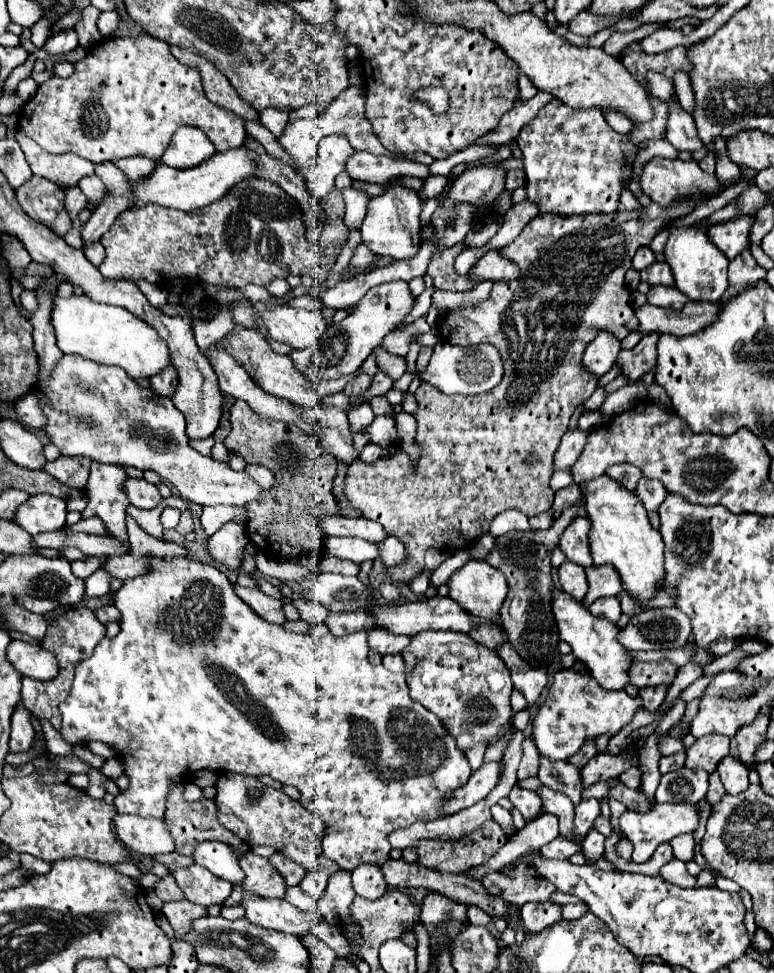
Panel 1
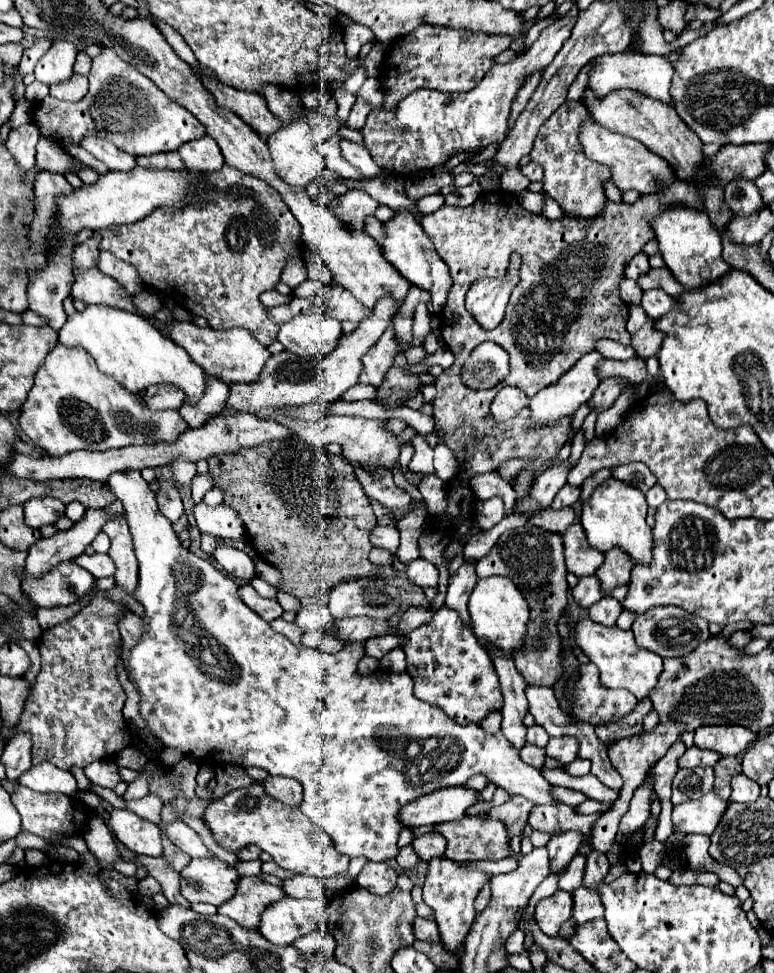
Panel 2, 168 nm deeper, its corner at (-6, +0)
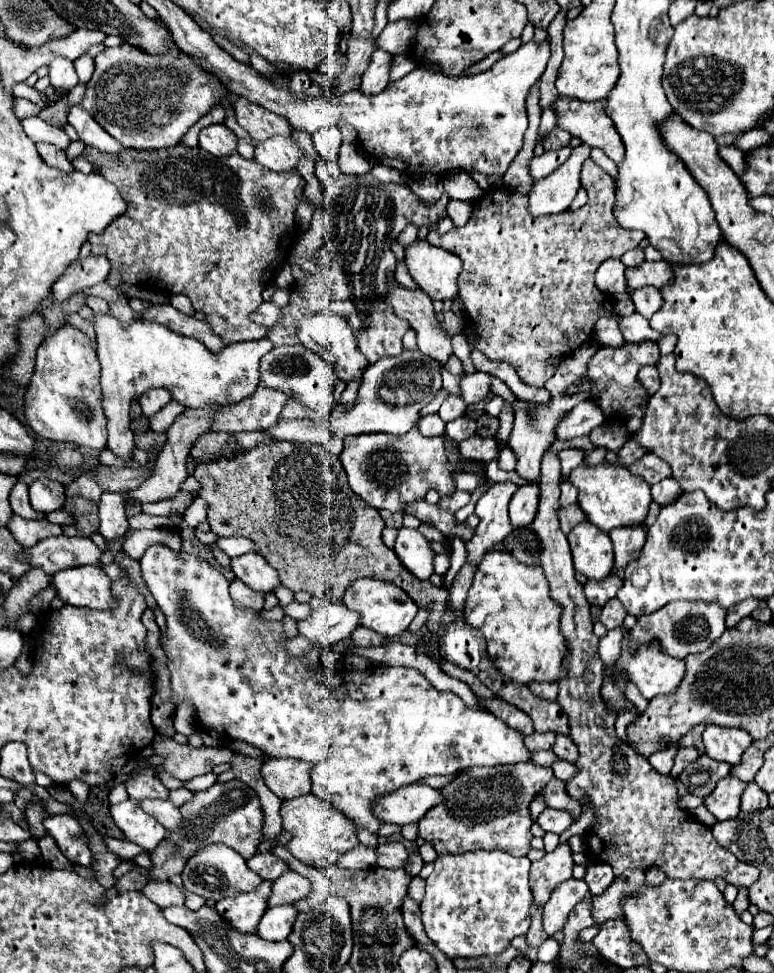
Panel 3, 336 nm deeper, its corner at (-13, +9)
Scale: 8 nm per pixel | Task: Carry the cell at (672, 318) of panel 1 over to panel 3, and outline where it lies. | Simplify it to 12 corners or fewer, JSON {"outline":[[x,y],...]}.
{"outline":[[643,315],[619,319],[625,343],[657,341],[661,335]]}

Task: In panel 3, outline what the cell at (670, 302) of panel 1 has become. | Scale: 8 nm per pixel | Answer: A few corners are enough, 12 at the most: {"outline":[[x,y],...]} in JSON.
{"outline":[[655,287],[631,293],[635,311],[645,319],[661,307],[661,293]]}

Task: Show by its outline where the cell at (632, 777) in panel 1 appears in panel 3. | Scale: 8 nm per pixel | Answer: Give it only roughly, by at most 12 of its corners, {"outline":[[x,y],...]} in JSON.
{"outline":[[545,809],[537,823],[561,835],[571,823],[567,811]]}

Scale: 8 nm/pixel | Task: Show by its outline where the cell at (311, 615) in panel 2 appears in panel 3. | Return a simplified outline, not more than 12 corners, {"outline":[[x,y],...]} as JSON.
{"outline":[[293,601],[285,605],[285,615],[297,615],[305,619],[311,605]]}

